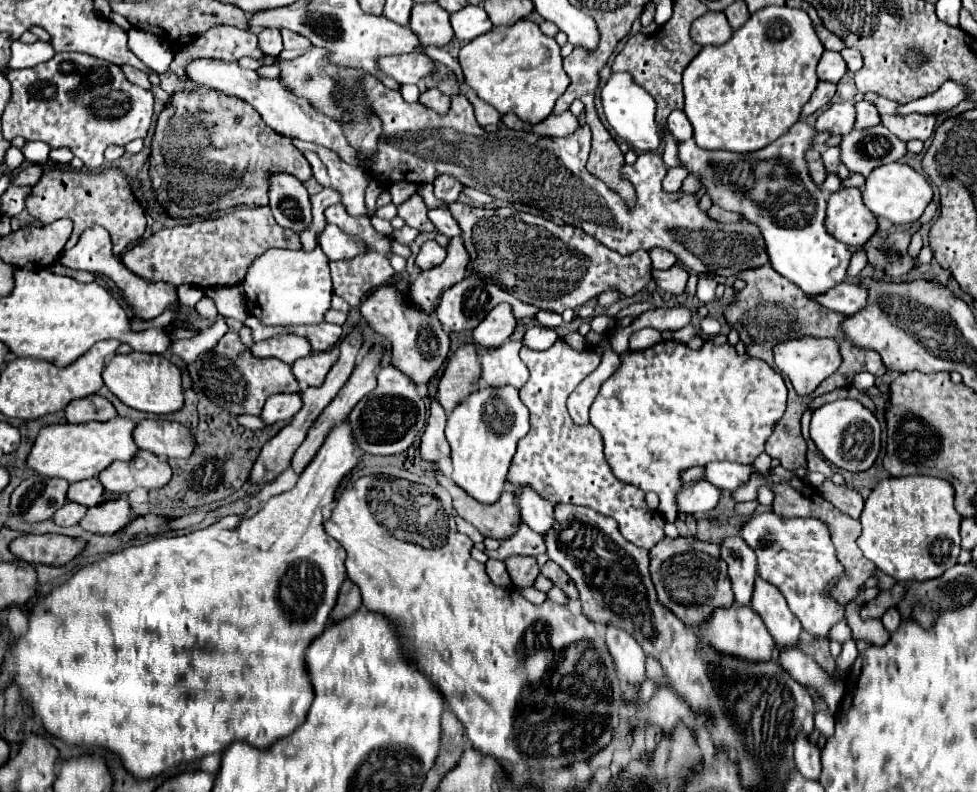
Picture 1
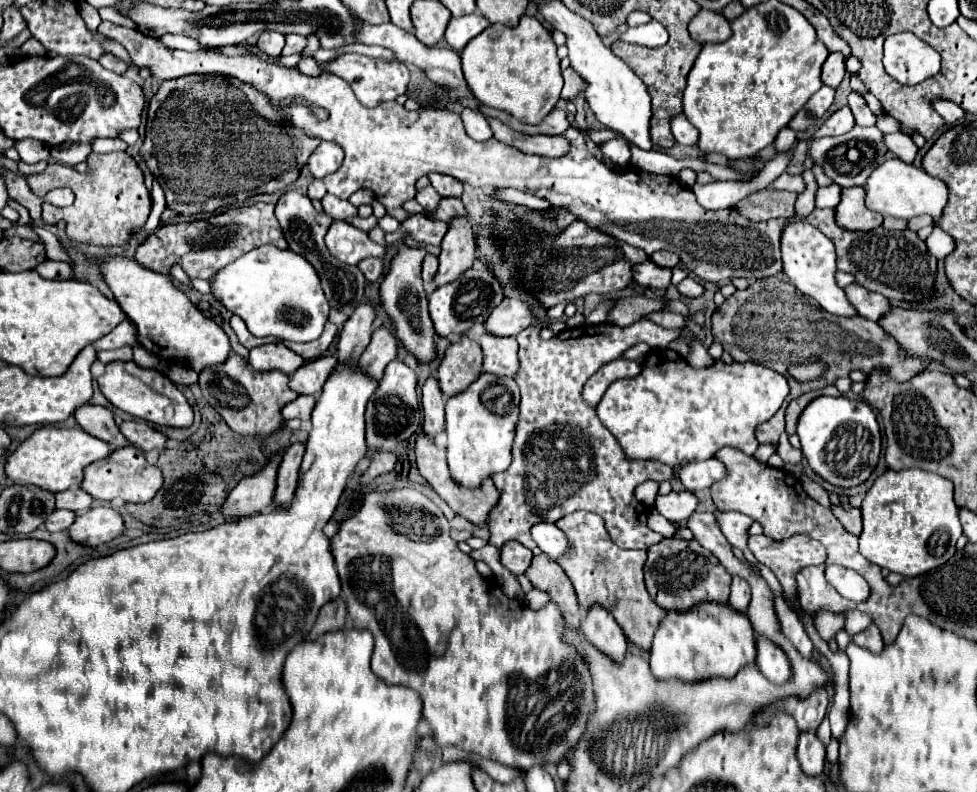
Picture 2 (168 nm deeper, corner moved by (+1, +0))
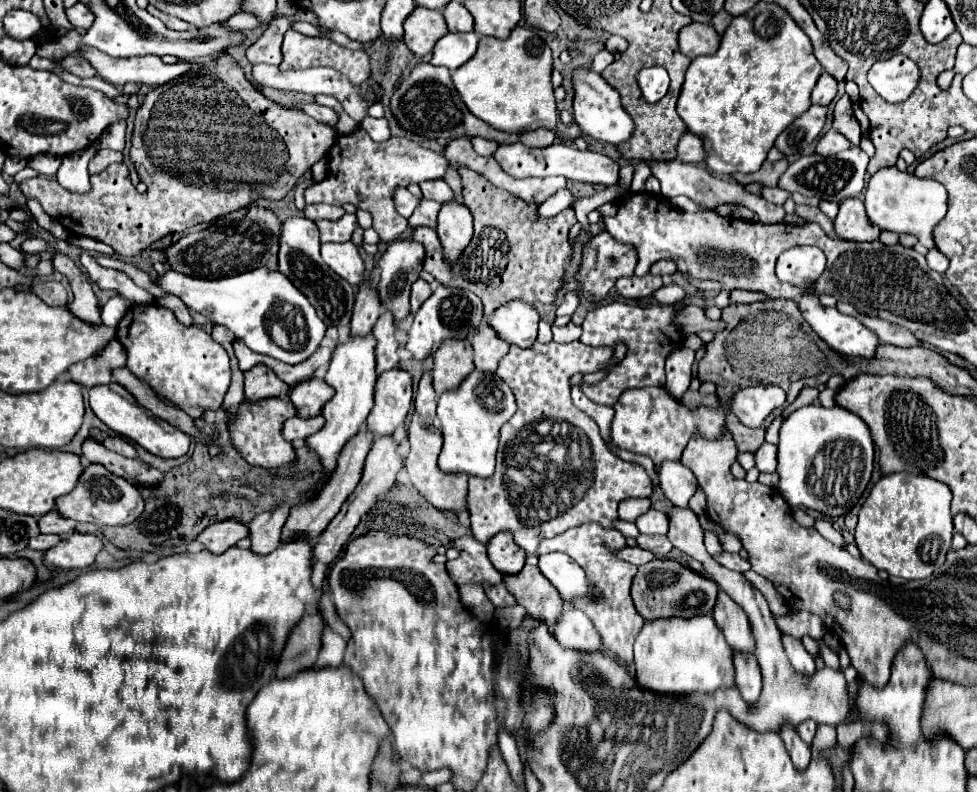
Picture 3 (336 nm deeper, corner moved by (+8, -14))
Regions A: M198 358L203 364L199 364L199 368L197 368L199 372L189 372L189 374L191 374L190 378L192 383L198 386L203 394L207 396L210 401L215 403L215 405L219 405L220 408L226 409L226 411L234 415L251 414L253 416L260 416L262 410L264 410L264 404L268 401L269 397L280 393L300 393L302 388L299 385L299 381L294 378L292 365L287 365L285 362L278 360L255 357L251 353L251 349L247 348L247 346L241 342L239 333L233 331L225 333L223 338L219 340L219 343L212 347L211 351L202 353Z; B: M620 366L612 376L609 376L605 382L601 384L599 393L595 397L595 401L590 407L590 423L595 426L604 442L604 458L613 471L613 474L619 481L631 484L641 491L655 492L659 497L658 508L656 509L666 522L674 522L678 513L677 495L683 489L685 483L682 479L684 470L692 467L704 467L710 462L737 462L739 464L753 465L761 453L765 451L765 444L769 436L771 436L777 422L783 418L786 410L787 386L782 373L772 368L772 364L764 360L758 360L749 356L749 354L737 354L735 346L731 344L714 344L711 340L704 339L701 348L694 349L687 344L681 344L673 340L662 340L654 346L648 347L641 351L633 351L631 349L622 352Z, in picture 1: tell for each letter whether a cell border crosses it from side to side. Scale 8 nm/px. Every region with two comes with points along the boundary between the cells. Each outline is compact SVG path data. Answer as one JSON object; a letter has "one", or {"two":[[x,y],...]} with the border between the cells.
{"A":"one","B":"one"}

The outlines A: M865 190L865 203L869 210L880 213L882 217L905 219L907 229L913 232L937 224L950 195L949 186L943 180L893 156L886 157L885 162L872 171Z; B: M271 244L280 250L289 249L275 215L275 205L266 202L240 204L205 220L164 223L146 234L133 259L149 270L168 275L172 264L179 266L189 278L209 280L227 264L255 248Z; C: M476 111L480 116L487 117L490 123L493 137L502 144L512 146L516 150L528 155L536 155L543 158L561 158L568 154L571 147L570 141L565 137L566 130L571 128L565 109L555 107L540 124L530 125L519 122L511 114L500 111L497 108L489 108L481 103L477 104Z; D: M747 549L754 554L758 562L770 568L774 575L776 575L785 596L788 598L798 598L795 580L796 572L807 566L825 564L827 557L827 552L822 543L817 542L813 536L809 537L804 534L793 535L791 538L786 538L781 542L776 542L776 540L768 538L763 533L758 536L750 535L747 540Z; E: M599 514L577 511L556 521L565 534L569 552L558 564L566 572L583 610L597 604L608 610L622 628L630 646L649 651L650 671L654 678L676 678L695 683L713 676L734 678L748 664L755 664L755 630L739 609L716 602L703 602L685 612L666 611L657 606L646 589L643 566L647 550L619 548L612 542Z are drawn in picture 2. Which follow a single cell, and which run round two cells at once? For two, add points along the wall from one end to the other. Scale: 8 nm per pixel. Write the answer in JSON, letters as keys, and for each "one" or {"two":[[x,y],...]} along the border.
{"A":{"two":[[906,220],[915,215],[926,214],[931,217],[934,223]]},"B":"one","C":{"two":[[487,118],[499,119],[511,129],[522,133],[564,135]]},"D":"one","E":{"two":[[667,611],[656,626],[649,651]]}}

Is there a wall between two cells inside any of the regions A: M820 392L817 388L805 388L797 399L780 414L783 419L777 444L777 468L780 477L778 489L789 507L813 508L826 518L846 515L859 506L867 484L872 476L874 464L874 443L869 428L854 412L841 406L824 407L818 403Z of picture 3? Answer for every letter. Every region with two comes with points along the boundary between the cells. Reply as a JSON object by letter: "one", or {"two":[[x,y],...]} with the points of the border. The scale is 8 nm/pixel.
{"A":{"two":[[816,402],[798,407],[784,419]]}}

